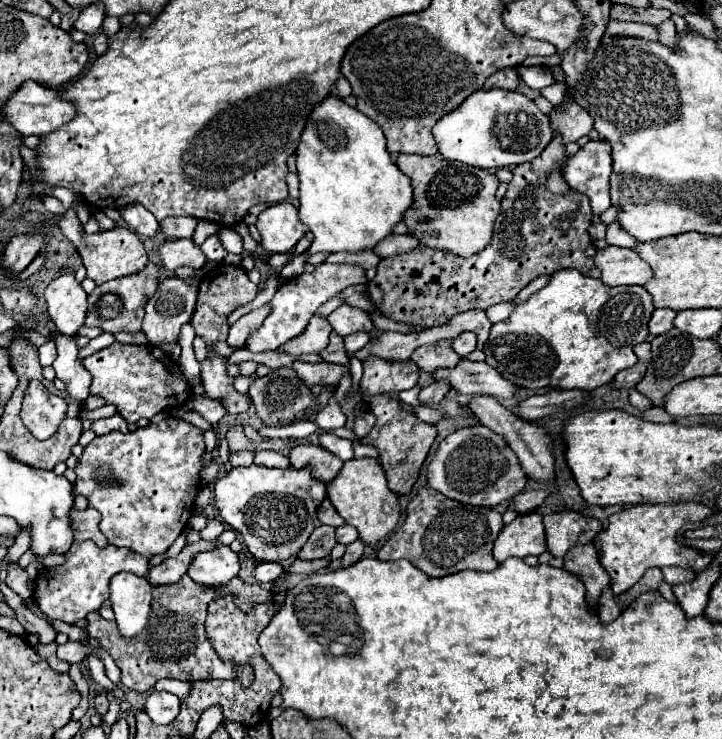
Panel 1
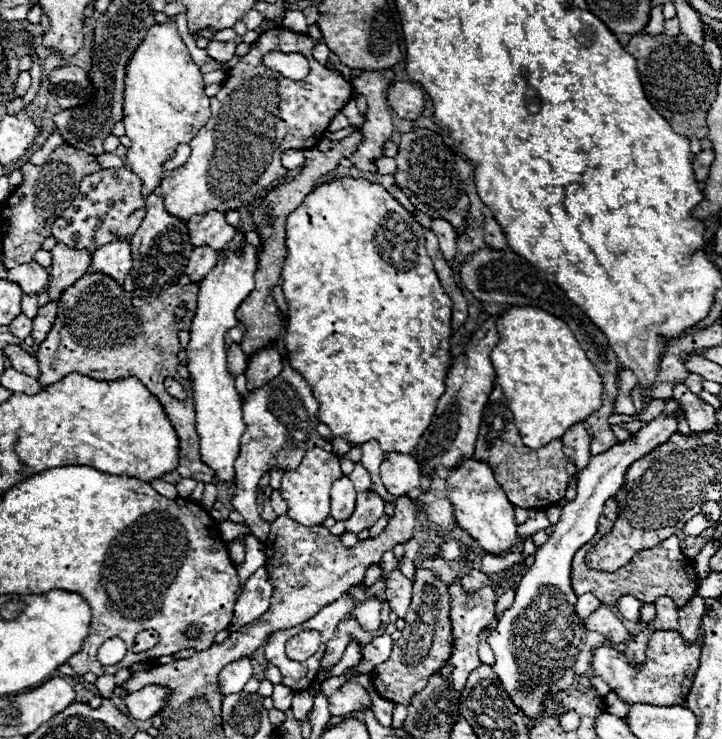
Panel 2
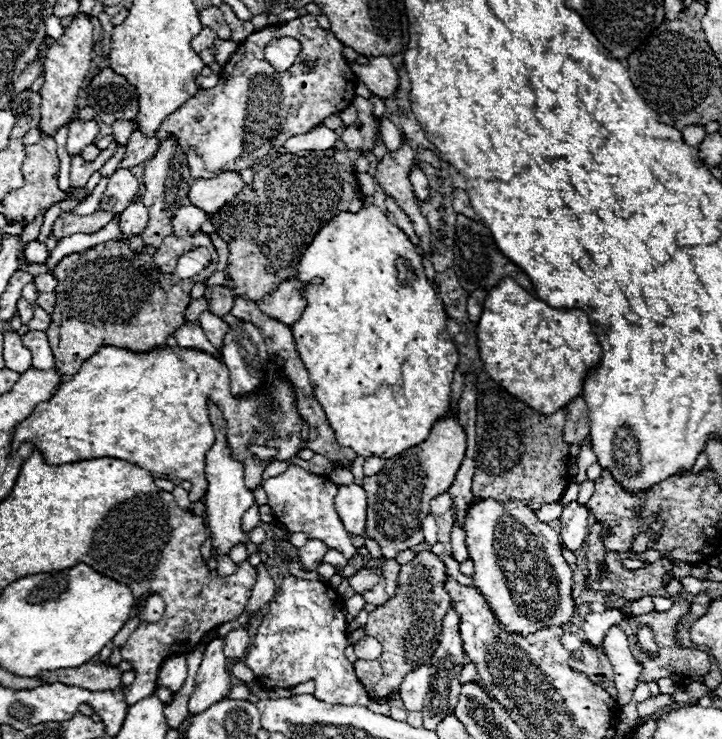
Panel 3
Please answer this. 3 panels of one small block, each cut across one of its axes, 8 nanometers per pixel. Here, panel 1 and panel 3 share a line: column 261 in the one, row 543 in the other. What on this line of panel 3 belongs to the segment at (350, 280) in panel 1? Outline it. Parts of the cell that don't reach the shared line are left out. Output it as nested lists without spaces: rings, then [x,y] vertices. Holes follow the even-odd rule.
[[[292,464],[284,474],[268,478],[262,488],[268,494],[268,506],[274,512],[274,518],[286,526],[288,532],[304,532],[308,538],[320,538],[322,542],[328,544],[328,548],[340,550],[346,558],[352,558],[356,554],[356,548],[352,546],[352,536],[344,528],[336,508],[334,508],[334,498],[338,492],[338,486],[332,484],[326,476],[312,474],[296,464]]]

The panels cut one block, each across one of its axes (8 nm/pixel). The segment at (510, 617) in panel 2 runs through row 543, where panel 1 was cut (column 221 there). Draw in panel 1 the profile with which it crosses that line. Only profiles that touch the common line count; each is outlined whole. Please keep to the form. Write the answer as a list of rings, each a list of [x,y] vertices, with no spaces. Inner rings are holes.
[[[220,546],[216,550],[198,554],[188,570],[188,576],[206,588],[222,588],[238,576],[238,570],[238,554],[228,546]]]

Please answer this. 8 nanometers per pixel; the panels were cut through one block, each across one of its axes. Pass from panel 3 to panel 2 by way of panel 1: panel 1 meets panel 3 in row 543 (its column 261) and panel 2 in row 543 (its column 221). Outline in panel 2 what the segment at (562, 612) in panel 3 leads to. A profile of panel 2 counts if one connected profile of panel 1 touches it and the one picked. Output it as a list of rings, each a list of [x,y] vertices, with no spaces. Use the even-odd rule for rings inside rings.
[[[464,458],[458,468],[454,468],[446,480],[448,500],[454,508],[454,518],[484,550],[498,554],[518,544],[516,522],[514,522],[514,506],[508,502],[502,486],[496,482],[492,468],[480,460]]]

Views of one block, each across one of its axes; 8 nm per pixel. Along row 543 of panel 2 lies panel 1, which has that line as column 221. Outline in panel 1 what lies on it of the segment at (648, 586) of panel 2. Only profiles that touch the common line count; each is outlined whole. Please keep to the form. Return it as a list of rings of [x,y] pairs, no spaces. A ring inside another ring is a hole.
[[[184,576],[180,584],[172,586],[156,586],[154,596],[154,616],[150,620],[150,626],[134,638],[124,638],[114,622],[108,622],[100,616],[100,612],[92,612],[86,616],[88,620],[88,634],[92,638],[98,638],[104,650],[114,658],[116,666],[122,672],[122,684],[136,692],[152,690],[154,684],[162,678],[178,678],[178,680],[226,680],[234,678],[232,662],[224,662],[216,656],[212,646],[206,642],[204,632],[204,618],[206,618],[206,606],[212,600],[218,600],[222,596],[234,596],[234,602],[238,606],[254,606],[260,602],[272,600],[272,594],[264,590],[258,584],[246,584],[240,578],[232,580],[228,588],[218,588],[216,592],[208,592],[208,588],[200,588],[190,576]]]

